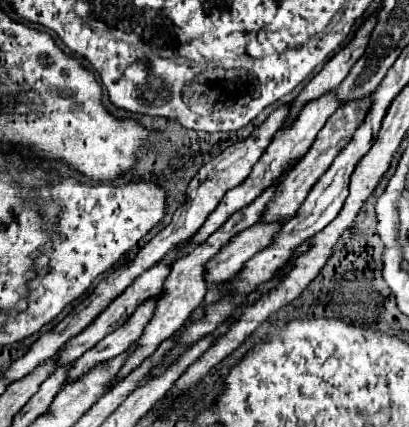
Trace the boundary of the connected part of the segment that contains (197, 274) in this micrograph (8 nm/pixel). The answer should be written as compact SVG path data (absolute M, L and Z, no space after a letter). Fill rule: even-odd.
M274 186L274 188L268 188L268 190L266 190L262 196L258 196L252 204L248 204L246 208L238 210L236 214L232 214L232 216L224 222L224 226L220 226L220 228L218 228L204 244L200 244L194 252L190 252L188 256L184 256L184 258L180 258L178 262L174 262L174 268L170 270L170 276L168 276L168 280L166 280L166 284L162 286L162 292L158 294L156 308L154 308L154 316L150 318L150 324L146 324L142 336L140 336L138 342L136 342L134 352L128 354L128 358L126 358L124 366L120 368L118 376L114 376L114 380L108 384L110 388L112 388L120 378L126 378L130 372L134 372L134 368L138 368L138 364L142 364L142 360L146 360L146 358L150 358L150 356L154 354L154 350L158 348L158 344L162 344L164 340L168 340L170 336L174 336L174 332L178 332L178 330L186 324L186 320L190 318L190 312L194 312L194 310L204 302L202 296L206 296L204 264L206 264L214 254L218 254L218 250L222 248L222 244L226 244L226 240L230 240L230 238L236 236L238 232L242 232L242 230L254 226L254 224L260 220L260 212L264 210L264 206L268 204L268 200L272 198L274 190L276 190L276 186Z

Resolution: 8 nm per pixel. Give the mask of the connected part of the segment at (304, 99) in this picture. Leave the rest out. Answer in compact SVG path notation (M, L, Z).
M376 14L370 16L364 26L360 26L360 30L356 32L356 36L352 38L352 42L348 42L348 46L344 46L342 50L338 50L338 54L334 54L326 66L304 86L304 90L298 94L298 98L292 102L288 118L284 120L284 124L290 124L298 112L312 100L318 100L320 96L324 96L326 92L336 90L336 86L348 76L350 68L354 66L354 62L362 56L362 52L366 52L366 44L370 38L370 32L374 28L376 22Z

